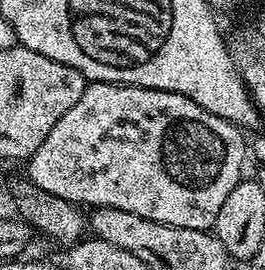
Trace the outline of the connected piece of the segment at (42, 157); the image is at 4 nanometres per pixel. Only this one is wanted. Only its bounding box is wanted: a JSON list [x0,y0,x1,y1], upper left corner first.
[28,82,248,230]

